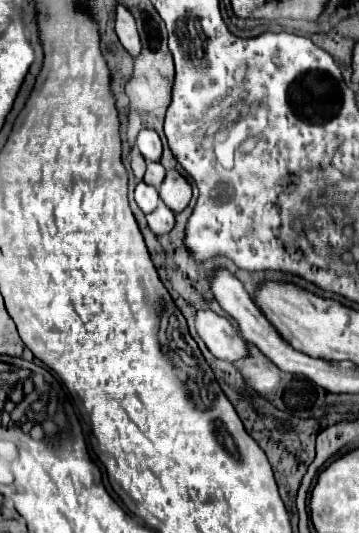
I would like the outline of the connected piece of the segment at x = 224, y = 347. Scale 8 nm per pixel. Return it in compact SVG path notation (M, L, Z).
M198 311L196 315L196 331L204 339L210 353L222 361L234 363L248 357L248 343L242 339L240 331L232 327L232 323L214 313L214 311Z

